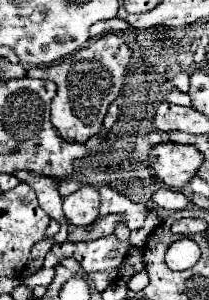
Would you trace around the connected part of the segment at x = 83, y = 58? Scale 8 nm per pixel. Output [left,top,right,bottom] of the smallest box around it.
[31,34,131,142]

